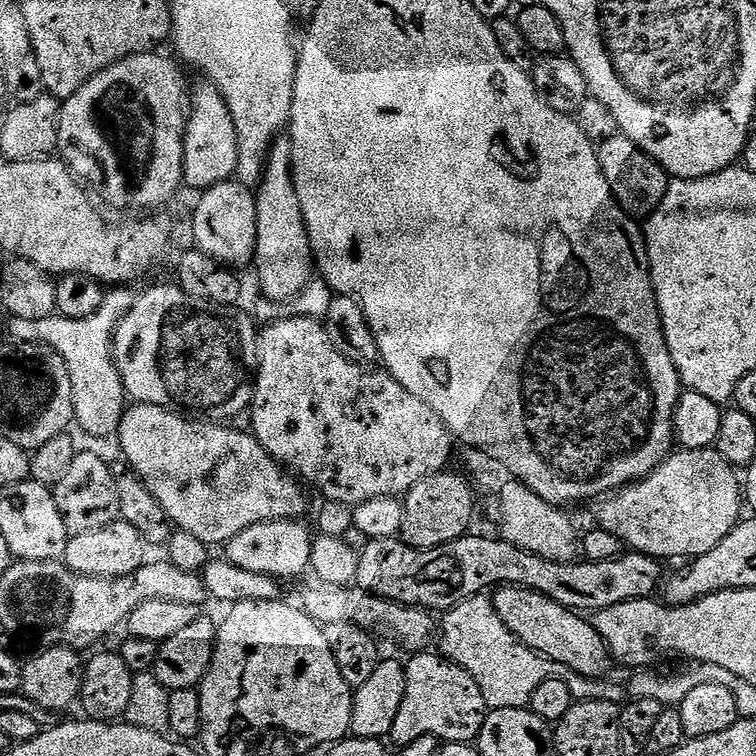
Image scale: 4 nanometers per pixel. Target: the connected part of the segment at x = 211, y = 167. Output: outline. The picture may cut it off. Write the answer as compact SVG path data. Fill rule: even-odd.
M204 82L190 96L188 127L184 138L184 184L203 190L223 180L233 179L238 166L238 134L234 130L234 118L212 83Z

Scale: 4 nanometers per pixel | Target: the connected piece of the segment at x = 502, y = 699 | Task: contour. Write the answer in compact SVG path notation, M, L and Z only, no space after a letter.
M487 595L466 598L447 609L443 616L444 624L442 620L442 631L438 636L439 651L447 659L461 664L472 675L474 682L478 682L482 698L488 703L489 709L528 706L536 688L548 678L549 671L554 670L556 663L533 648L527 648L509 630L506 622L502 622L498 610L494 610Z

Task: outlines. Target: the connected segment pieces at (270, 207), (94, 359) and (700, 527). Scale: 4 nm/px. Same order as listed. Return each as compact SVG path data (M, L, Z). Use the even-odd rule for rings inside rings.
M277 138L268 151L264 179L255 189L258 210L258 242L254 269L260 275L260 288L275 302L288 302L300 295L314 279L314 257L308 231L302 218L302 206L292 181L292 142Z
M116 286L107 291L104 296L102 306L98 308L97 313L89 314L86 318L66 318L62 315L54 315L50 318L38 318L37 320L27 320L26 318L11 317L7 322L8 332L13 341L23 342L26 344L45 344L50 346L64 359L70 374L70 386L74 394L74 420L80 428L88 436L93 436L96 440L104 440L107 436L115 437L120 431L120 423L124 417L124 409L130 403L128 391L124 388L122 382L122 374L116 365L114 355L114 345L116 342L116 331L122 322L122 318L126 318L126 314L130 314L130 310L134 310L137 289L132 286Z
M715 447L673 451L661 460L649 476L643 476L633 484L625 484L623 488L605 495L595 505L595 523L616 535L631 551L641 552L661 562L676 560L679 556L701 556L714 550L714 546L718 546L718 542L722 542L722 538L726 538L726 534L730 534L730 530L734 530L742 519L742 480L736 474L737 469Z

